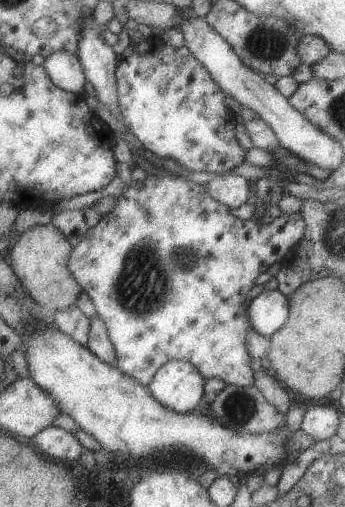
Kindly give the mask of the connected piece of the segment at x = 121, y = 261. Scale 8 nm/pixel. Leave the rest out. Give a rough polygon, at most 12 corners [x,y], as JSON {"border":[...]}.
{"border":[[166,168],[73,248],[116,367],[254,386],[257,278],[298,210],[239,220]]}

